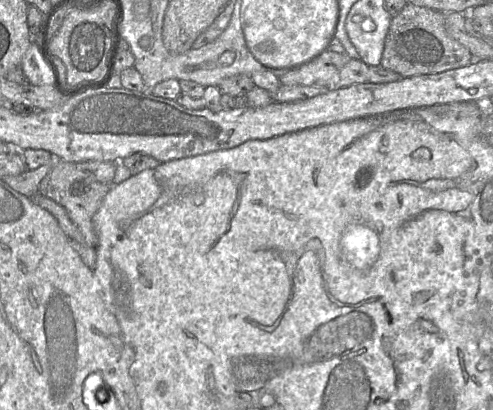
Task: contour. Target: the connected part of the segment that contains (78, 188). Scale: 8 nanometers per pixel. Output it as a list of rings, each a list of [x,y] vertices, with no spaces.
[[[55,160],[51,171],[42,179],[38,193],[61,205],[71,220],[79,228],[85,244],[97,246],[97,235],[93,226],[93,217],[101,207],[103,200],[114,184],[103,184],[93,180],[77,168],[76,163]]]

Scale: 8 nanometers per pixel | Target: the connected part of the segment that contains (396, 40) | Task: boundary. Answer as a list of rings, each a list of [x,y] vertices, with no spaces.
[[[408,2],[402,11],[392,17],[386,36],[380,65],[388,70],[399,73],[403,77],[426,74],[437,74],[461,68],[474,61],[474,57],[464,45],[455,40],[446,30],[445,13],[431,8],[414,5]]]

